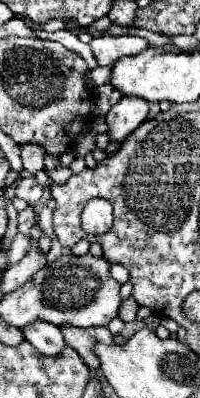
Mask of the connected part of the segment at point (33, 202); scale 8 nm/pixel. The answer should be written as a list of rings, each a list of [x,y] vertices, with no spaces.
[[[24,177],[16,185],[16,197],[24,199],[30,207],[36,207],[40,203],[42,193],[44,193],[44,189],[42,189],[42,185],[36,183],[34,177]]]

